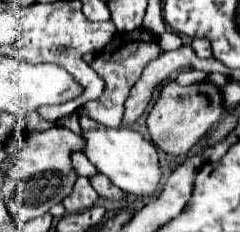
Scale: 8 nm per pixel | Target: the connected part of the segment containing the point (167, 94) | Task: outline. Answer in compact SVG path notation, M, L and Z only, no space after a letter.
M168 81L146 115L146 127L156 147L160 147L164 153L186 155L214 125L218 125L222 113L224 113L222 91L216 85L202 81L182 87L176 81Z

